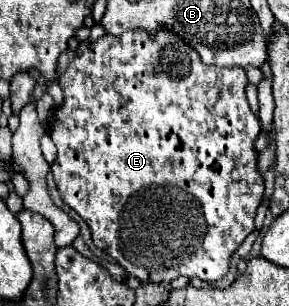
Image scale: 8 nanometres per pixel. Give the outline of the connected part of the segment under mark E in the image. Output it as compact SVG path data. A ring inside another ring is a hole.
M126 31L126 33L120 35L120 37L116 37L116 35L104 35L104 37L100 37L98 41L94 41L94 43L88 47L86 53L78 55L78 57L68 65L66 73L62 75L60 87L64 89L64 103L54 111L54 115L52 115L52 119L50 119L50 137L52 137L52 141L54 141L56 149L58 149L56 161L50 165L52 175L54 175L54 181L56 181L56 185L58 185L58 191L60 191L60 195L62 195L62 201L64 201L70 209L74 209L74 211L86 221L86 225L90 227L94 245L96 245L98 249L102 249L106 255L110 255L122 269L126 269L126 273L134 275L140 283L170 283L170 281L174 281L174 279L180 277L180 275L184 275L184 277L198 277L198 279L202 279L202 281L216 281L216 279L220 279L220 277L226 275L226 271L228 271L228 261L230 261L232 253L234 253L234 251L242 245L242 241L254 231L254 215L256 215L256 209L258 209L258 205L260 205L260 201L262 201L264 181L262 181L262 175L260 175L258 169L256 169L256 159L258 159L258 155L254 153L254 139L260 135L260 123L256 123L256 115L250 111L250 105L248 105L248 101L246 101L246 93L244 93L246 83L248 83L248 79L246 79L244 69L240 69L240 67L204 65L204 63L200 61L200 57L196 55L196 51L192 51L192 47L188 47L188 43L184 43L180 37L172 35L170 31L158 31L156 35L144 35L144 31Z

